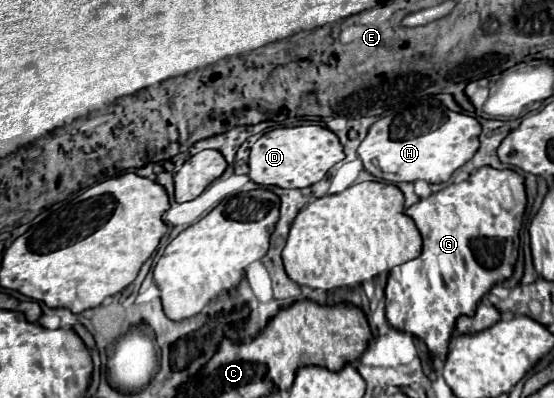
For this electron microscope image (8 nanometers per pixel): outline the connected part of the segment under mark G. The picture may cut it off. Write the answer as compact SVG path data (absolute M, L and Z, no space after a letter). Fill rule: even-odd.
M483 166L469 180L451 184L407 208L407 216L413 218L423 236L423 252L419 258L395 266L389 274L385 288L389 324L415 334L443 360L455 320L463 314L475 314L477 302L493 284L513 276L525 206L523 176Z

